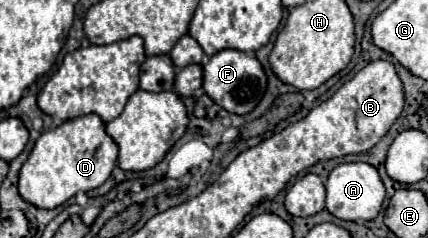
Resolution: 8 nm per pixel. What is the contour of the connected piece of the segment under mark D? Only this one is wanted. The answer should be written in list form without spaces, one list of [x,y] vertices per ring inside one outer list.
[[[94,113],[74,117],[40,135],[30,157],[20,169],[18,191],[28,203],[40,209],[54,209],[66,203],[78,191],[90,191],[100,187],[110,177],[116,159],[118,145],[106,133],[104,121]]]

